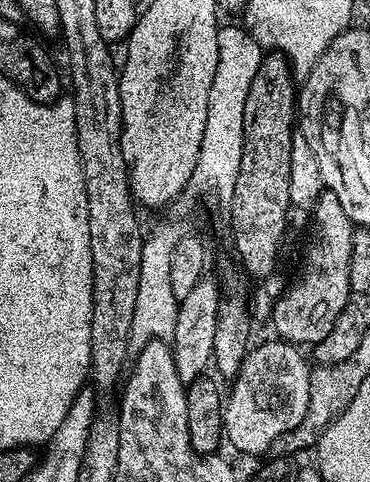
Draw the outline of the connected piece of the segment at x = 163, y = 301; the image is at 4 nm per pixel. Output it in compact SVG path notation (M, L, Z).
M172 221L164 225L151 238L145 240L142 247L142 263L140 264L140 286L138 287L138 303L134 307L134 323L132 324L133 350L139 351L143 345L157 339L171 338L174 323L178 323L179 300L174 295L174 287L170 285L170 255L174 255L174 243L185 236L178 222Z

